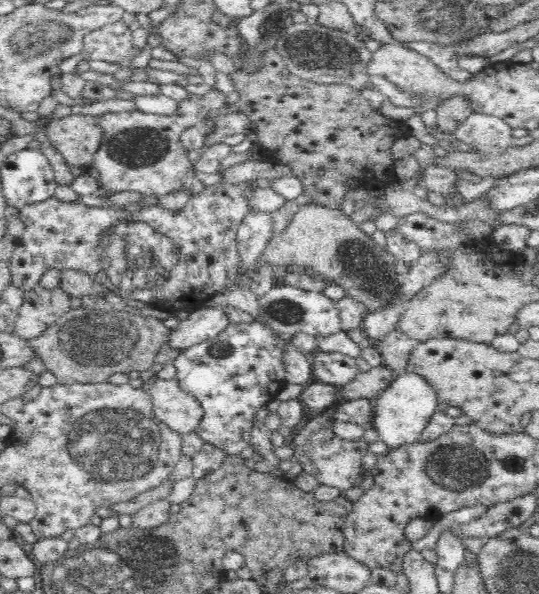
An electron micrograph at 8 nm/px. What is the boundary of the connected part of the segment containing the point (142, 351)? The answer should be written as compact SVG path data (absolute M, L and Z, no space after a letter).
M85 305L71 308L61 318L58 318L50 327L40 335L27 340L29 347L36 357L52 371L58 384L85 384L104 383L114 373L129 373L130 371L145 372L155 363L161 343L168 341L172 324L166 323L156 317L131 314L127 311L110 309L108 313L88 309Z

